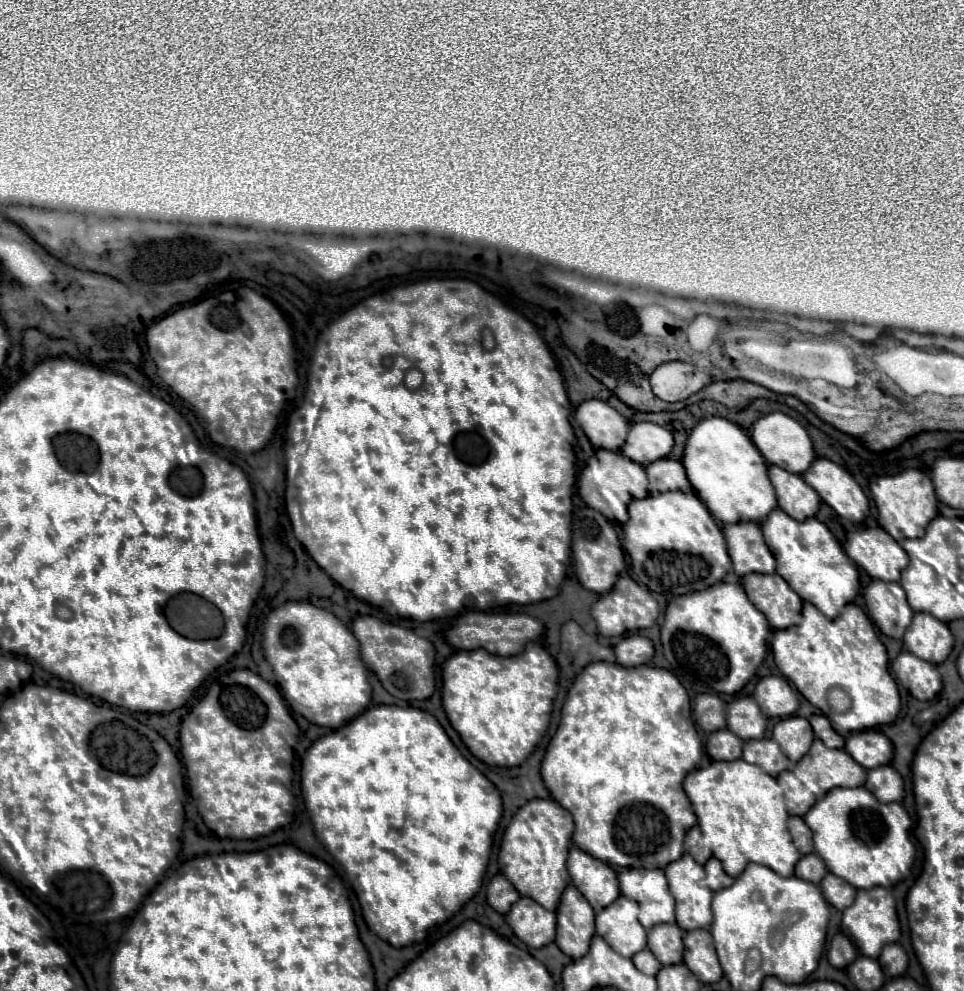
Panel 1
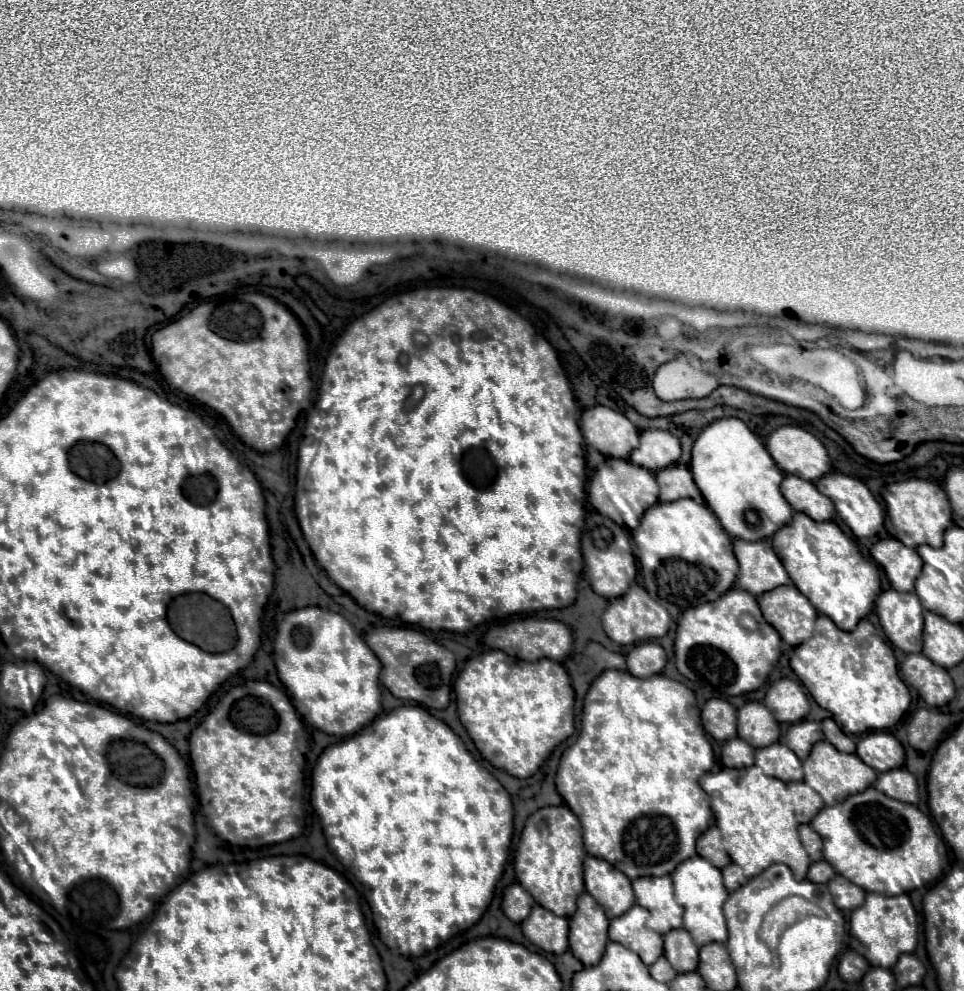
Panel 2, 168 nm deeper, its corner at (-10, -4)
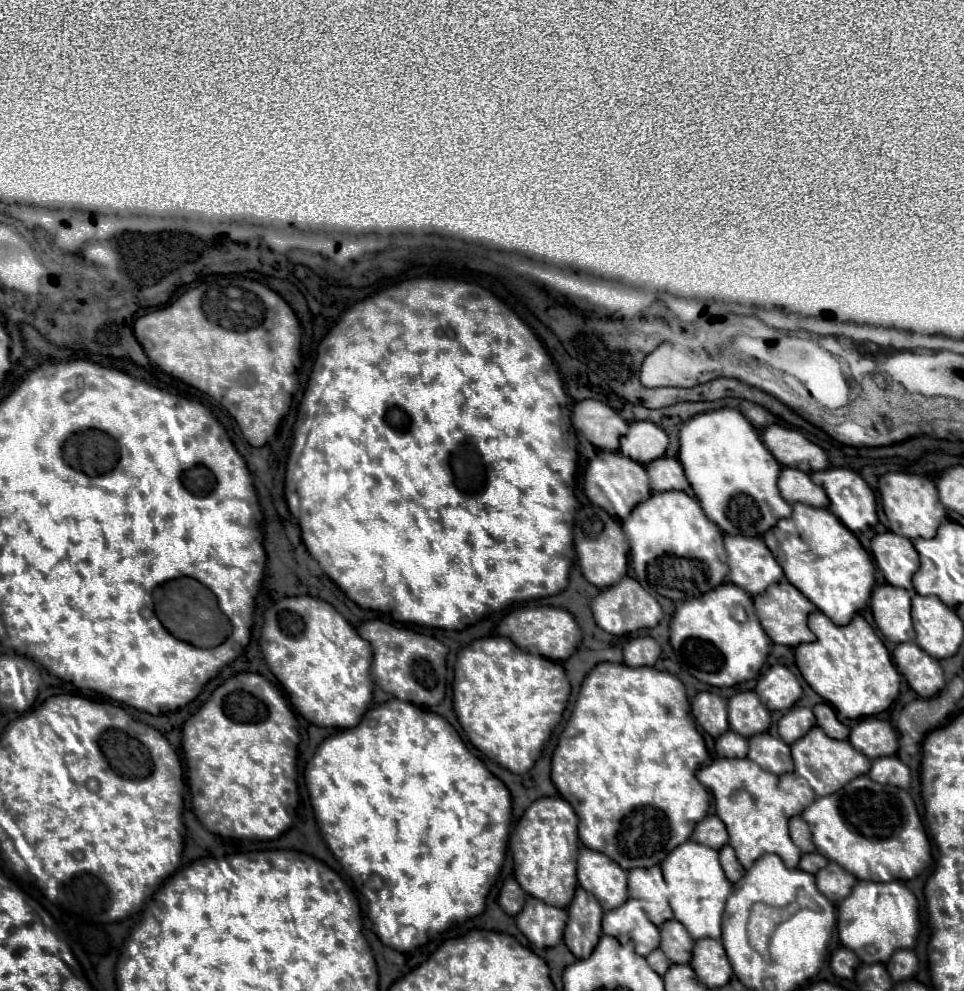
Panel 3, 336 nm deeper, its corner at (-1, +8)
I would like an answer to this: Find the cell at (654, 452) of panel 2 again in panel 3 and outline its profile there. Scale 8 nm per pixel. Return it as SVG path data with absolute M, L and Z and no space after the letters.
M632 422L628 434L620 438L620 452L640 464L662 458L666 448L668 436L654 422Z

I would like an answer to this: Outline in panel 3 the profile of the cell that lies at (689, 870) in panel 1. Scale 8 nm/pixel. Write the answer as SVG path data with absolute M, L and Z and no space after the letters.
M692 840L680 844L668 858L660 864L662 874L670 892L670 906L674 912L674 918L692 934L694 940L700 938L720 938L722 932L722 914L726 906L726 898L730 894L730 882L726 880L720 862L718 852L696 844Z

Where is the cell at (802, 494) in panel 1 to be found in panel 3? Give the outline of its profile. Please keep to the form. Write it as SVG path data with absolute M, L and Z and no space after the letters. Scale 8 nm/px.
M782 468L778 478L778 490L788 504L802 502L812 508L826 508L828 496L816 486L808 474L796 468Z

